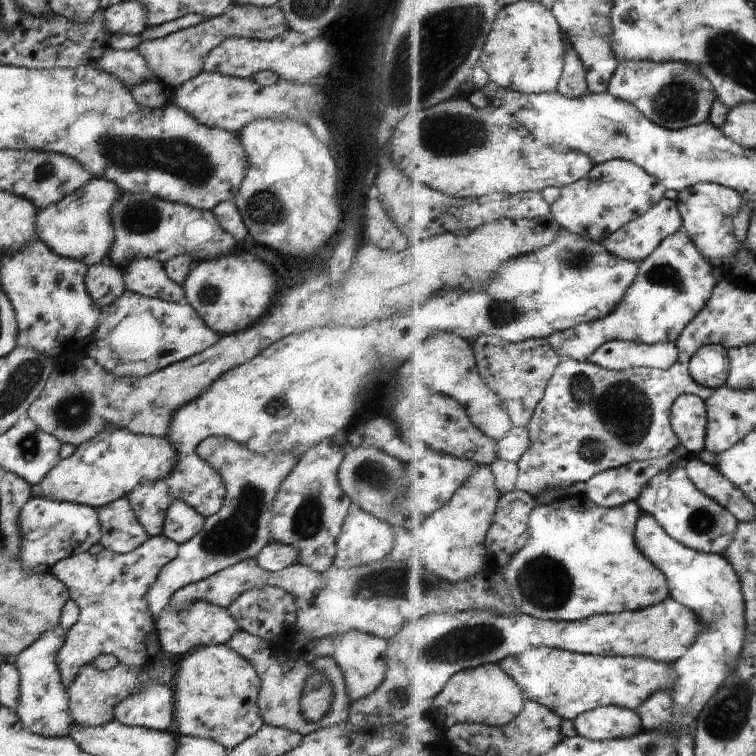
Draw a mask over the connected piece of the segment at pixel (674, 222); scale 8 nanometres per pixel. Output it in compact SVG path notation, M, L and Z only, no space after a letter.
M664 199L664 202L660 202L650 212L636 218L630 225L626 225L622 230L612 234L604 243L612 254L619 255L625 260L641 263L652 256L666 238L678 234L684 227L685 222L678 201L676 199Z

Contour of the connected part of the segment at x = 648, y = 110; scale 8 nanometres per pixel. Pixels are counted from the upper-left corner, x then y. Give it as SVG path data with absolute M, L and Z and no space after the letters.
M624 60L611 80L610 93L638 106L652 122L672 130L685 129L704 124L711 117L714 105L719 100L711 79L695 62L656 62Z

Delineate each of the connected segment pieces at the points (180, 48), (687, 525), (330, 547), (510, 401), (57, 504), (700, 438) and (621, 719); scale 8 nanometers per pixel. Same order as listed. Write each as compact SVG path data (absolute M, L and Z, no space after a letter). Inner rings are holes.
M231 4L220 16L206 19L193 27L182 29L167 36L141 42L136 50L144 56L150 70L166 86L182 86L184 82L198 76L204 68L205 57L223 40L230 37L246 37L258 40L272 40L289 30L284 13L279 7L242 6Z
M678 466L652 478L637 502L643 512L652 514L672 538L697 551L725 555L740 528L740 520L731 510L696 486L688 474L688 466Z
M332 438L309 447L301 454L294 470L282 481L272 505L271 541L292 546L298 552L298 563L316 572L324 572L332 566L336 540L349 514L351 500L340 488L337 477L346 449ZM319 548L324 548L324 552L318 554Z
M488 335L480 338L480 346L476 344L476 352L480 374L484 376L486 384L494 390L500 408L510 410L515 427L529 426L536 409L546 396L552 377L565 358L552 346L549 338L508 342L500 336Z
M31 497L18 516L20 546L18 562L24 572L41 575L50 572L52 566L67 556L86 553L100 540L98 510L83 504Z
M683 394L671 414L676 434L692 454L698 456L707 449L709 408L700 396Z
M601 706L574 721L578 734L595 741L635 737L646 729L639 711L622 706Z

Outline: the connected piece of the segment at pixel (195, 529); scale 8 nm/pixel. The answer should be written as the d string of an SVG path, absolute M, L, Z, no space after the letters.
M172 500L165 512L161 534L181 545L204 528L205 517L182 500Z

